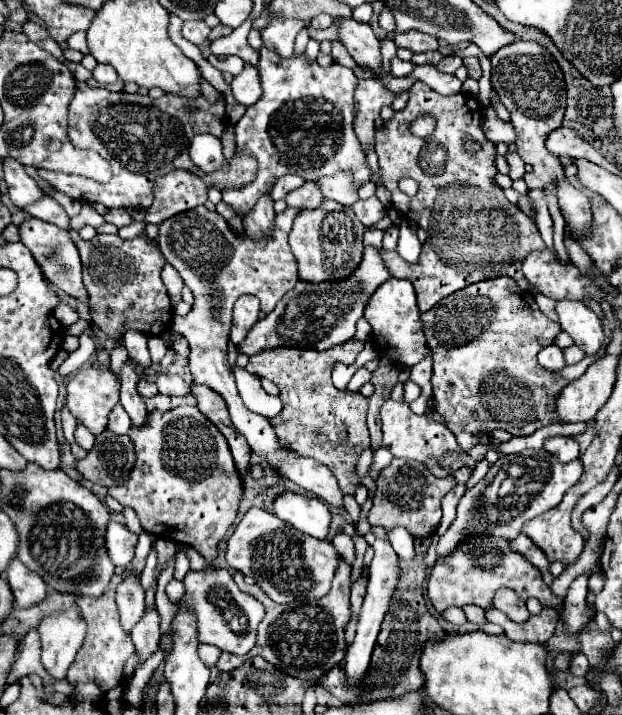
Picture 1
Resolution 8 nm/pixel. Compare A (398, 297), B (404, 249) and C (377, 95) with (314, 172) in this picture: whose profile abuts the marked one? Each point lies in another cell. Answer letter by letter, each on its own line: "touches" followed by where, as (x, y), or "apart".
A: apart
B: apart
C: touches (355, 117)

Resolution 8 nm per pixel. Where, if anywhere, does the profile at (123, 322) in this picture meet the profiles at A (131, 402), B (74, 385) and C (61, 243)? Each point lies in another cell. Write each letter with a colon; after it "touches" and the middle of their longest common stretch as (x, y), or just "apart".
A: apart
B: apart
C: touches (81, 275)

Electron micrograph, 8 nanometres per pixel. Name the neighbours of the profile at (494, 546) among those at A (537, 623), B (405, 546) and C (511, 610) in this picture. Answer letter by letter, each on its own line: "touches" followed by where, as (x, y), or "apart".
A: touches (552, 608)
B: apart
C: touches (493, 597)

